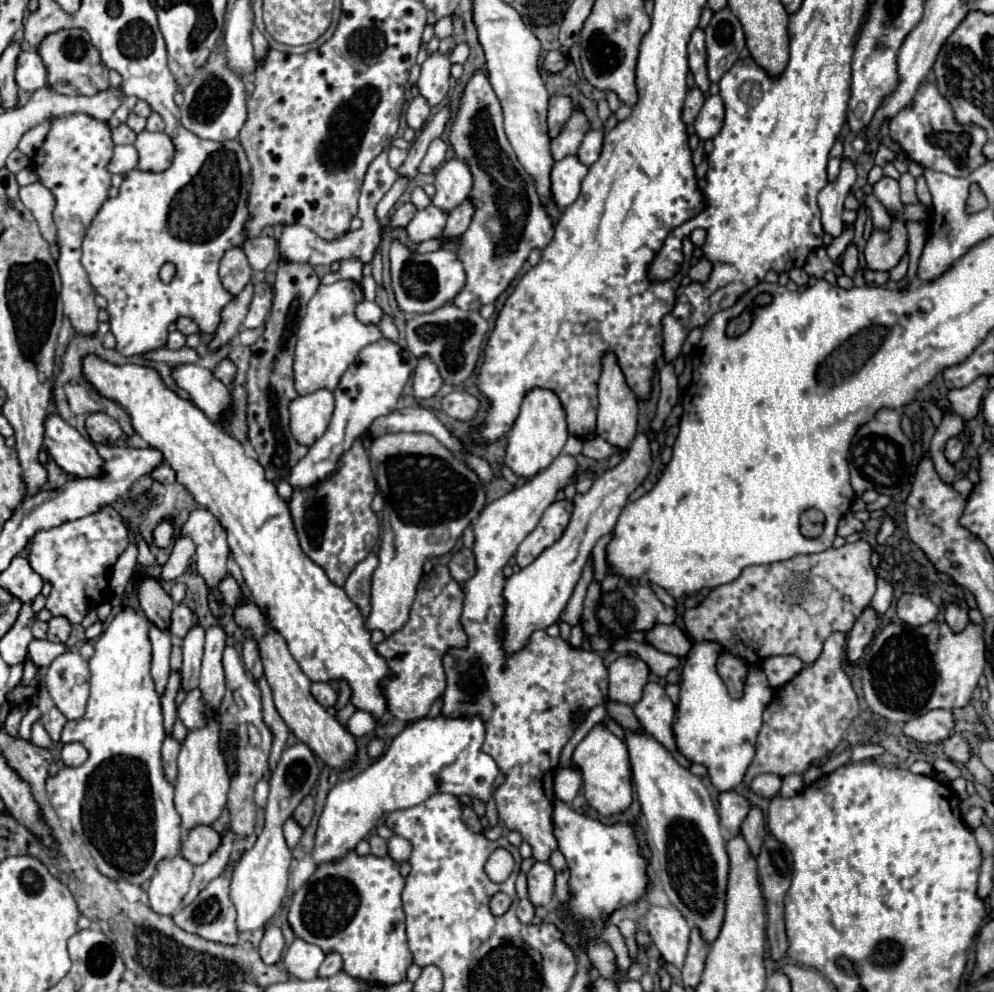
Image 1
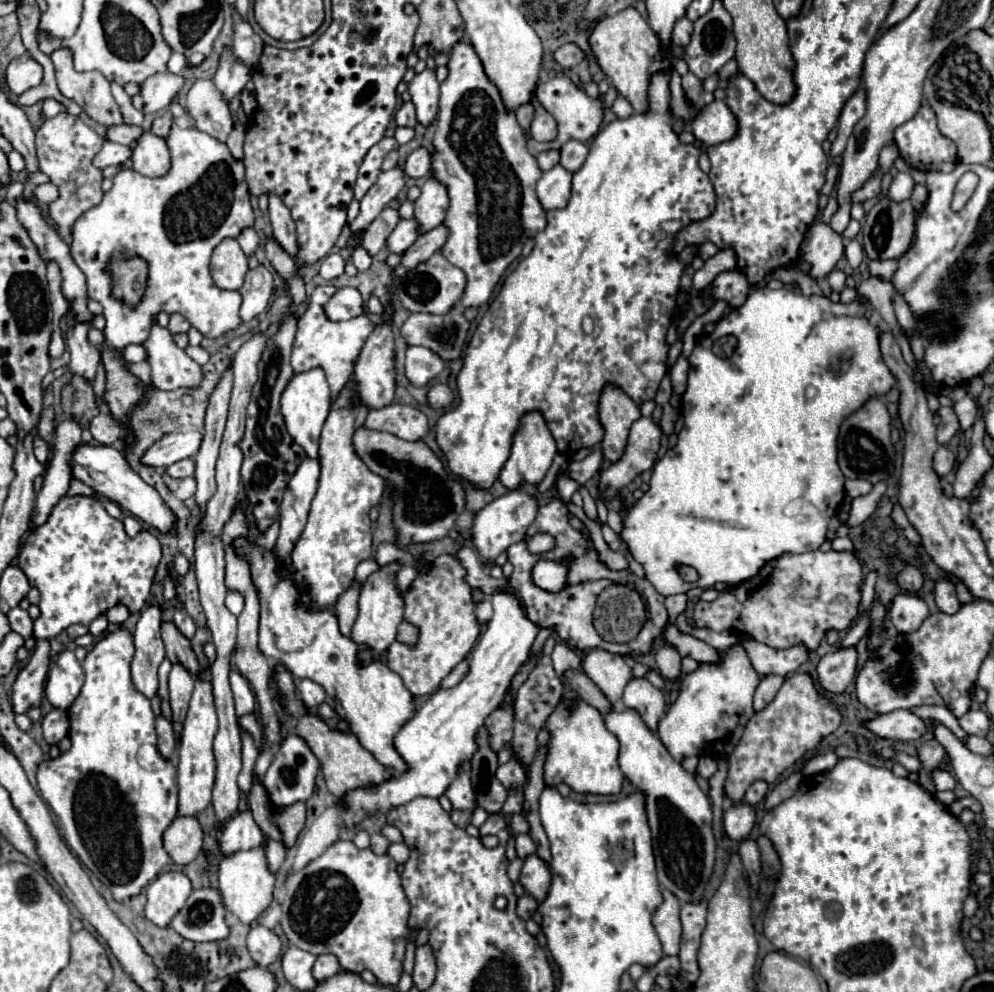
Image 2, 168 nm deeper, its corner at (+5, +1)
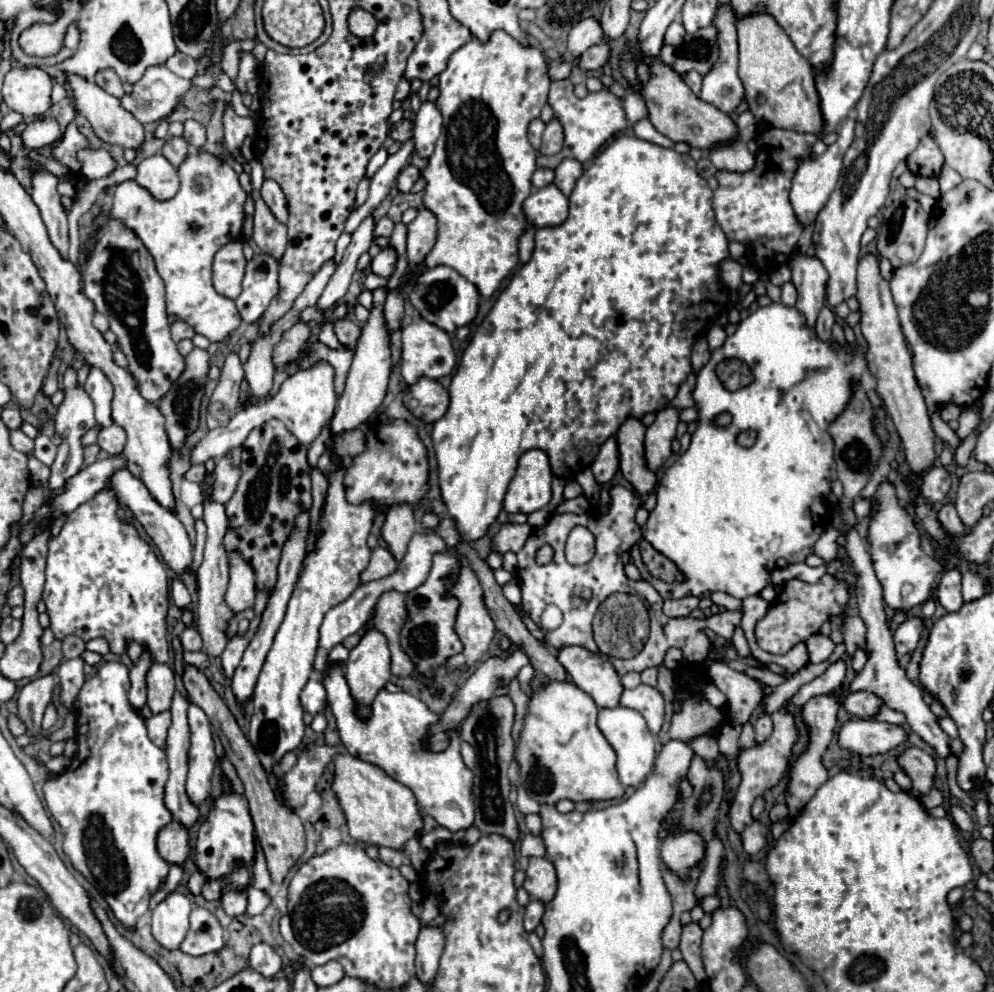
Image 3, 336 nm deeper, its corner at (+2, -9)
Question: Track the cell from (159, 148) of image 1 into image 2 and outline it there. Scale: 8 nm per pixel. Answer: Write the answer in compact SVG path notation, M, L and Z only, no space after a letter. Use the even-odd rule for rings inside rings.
M144 132L132 154L132 168L144 176L164 176L170 170L170 154L164 138Z

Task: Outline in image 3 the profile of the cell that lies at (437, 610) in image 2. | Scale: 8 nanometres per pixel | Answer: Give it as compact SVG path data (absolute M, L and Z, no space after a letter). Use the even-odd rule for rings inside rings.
M463 566L461 568L461 574L459 574L459 580L453 588L453 594L459 598L461 606L459 606L459 614L457 614L457 622L455 622L455 630L465 646L465 650L453 658L447 660L447 670L455 670L455 668L467 668L467 666L473 666L489 648L491 640L493 640L493 634L495 634L495 624L485 608L485 602L483 602L483 592L481 592L481 584L475 576L475 572L469 568L469 566Z

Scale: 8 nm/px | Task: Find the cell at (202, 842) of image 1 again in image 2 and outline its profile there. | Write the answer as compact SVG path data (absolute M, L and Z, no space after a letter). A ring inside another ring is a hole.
M178 816L164 832L164 848L174 864L190 864L202 852L204 832L196 818Z

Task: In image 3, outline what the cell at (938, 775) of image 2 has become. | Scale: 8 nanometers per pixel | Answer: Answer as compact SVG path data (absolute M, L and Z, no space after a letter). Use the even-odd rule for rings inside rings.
M959 806L951 808L951 818L959 826L959 830L963 830L963 832L971 832L973 826L975 826L973 820L969 820L969 814L963 808L959 808Z

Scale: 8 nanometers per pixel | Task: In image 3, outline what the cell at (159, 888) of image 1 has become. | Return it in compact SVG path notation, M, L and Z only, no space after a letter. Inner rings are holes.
M171 892L153 910L153 938L167 950L177 950L189 930L191 902L181 892Z

